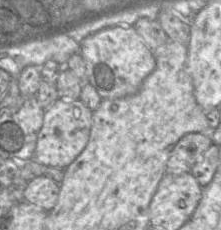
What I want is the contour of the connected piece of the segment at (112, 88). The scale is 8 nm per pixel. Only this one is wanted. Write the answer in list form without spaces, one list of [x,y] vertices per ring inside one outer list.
[[[135,27],[102,29],[80,43],[87,81],[103,99],[126,97],[136,93],[156,67],[154,52],[143,42]]]

